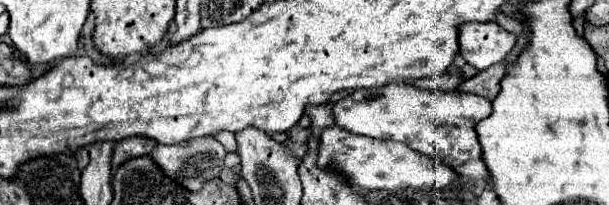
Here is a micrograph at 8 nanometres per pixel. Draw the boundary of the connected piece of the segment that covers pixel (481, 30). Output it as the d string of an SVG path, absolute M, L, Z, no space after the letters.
M469 22L459 28L461 56L477 70L505 60L515 44L517 38L497 22Z

